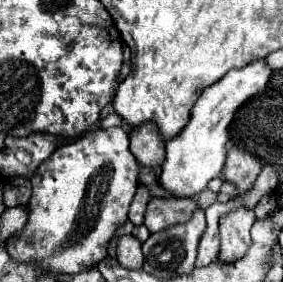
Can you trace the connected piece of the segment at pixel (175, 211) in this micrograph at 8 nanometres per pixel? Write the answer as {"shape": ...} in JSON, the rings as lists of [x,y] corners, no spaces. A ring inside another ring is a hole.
{"shape":[[[150,199],[144,213],[144,225],[150,233],[162,231],[174,223],[186,221],[198,205],[192,199]]]}

